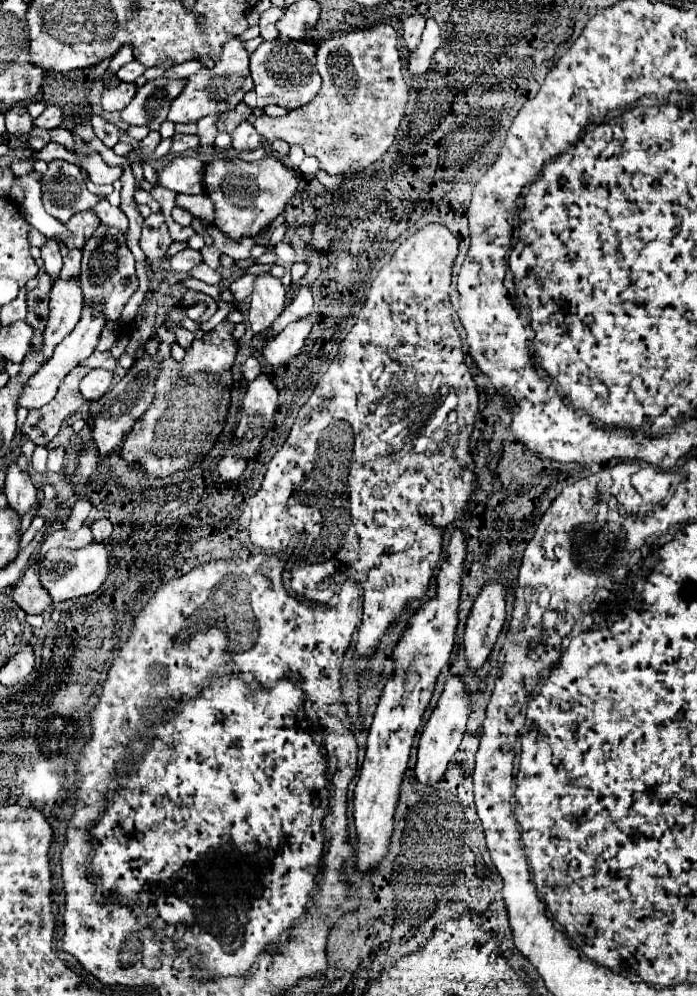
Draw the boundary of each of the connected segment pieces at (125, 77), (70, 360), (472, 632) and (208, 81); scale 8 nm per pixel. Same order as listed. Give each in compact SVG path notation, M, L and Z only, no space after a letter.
M135 59L135 61L131 61L131 63L127 63L127 65L123 65L119 71L117 71L117 77L121 79L121 81L127 81L127 83L133 83L137 77L141 77L145 73L145 67L141 67L141 63Z
M85 307L83 313L81 313L81 321L75 325L75 329L71 331L71 335L67 335L67 339L63 339L63 341L59 343L59 347L55 347L53 357L39 369L37 375L33 375L33 377L25 383L23 393L21 393L21 397L19 397L19 405L25 407L25 409L37 409L37 407L47 405L47 403L55 397L55 391L59 389L59 383L63 381L63 377L65 377L73 367L77 367L79 363L83 363L83 361L95 351L103 325L105 325L105 321L103 321L99 309L95 309L95 307Z
M491 581L479 593L467 625L465 625L465 661L467 671L477 671L485 665L505 623L505 589Z
M231 39L225 43L221 57L215 61L215 67L203 69L203 71L189 77L189 85L173 101L167 119L173 123L191 123L191 121L199 121L201 117L211 115L211 113L229 111L251 89L253 89L253 81L249 75L249 53L245 49L245 41Z

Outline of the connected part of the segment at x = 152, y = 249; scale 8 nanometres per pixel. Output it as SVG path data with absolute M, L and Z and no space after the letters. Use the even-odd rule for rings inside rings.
M151 213L143 221L143 231L141 231L141 239L139 239L139 245L141 245L143 253L147 255L147 261L151 265L165 263L167 261L167 249L169 249L171 241L173 239L167 233L163 213Z

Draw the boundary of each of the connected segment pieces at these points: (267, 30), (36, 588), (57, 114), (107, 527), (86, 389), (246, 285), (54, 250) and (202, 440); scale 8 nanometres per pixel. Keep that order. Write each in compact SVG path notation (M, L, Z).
M271 7L267 9L261 19L259 19L259 29L261 29L261 37L265 41L271 41L275 37L279 37L279 31L277 31L277 21L283 17L283 9L277 9L277 7Z
M35 561L29 563L23 577L17 581L11 599L31 615L45 613L53 607L51 597L47 595L47 591L43 591L43 585L39 583L39 565Z
M47 107L33 123L35 123L35 127L39 127L39 129L51 131L51 129L55 129L55 127L61 125L61 119L63 119L63 113L61 113L59 107Z
M109 519L93 521L89 527L91 527L91 531L93 531L93 535L95 535L95 541L97 541L97 543L103 543L103 541L111 535L111 529L113 529L113 525L111 525L111 521L109 521Z
M91 369L83 379L81 379L81 395L87 401L95 401L103 397L113 381L113 371L107 369Z
M243 275L241 279L237 279L229 285L229 291L233 293L233 299L237 303L243 303L251 295L251 291L253 291L251 283L253 283L253 275Z
M47 241L47 245L41 249L41 257L45 261L45 273L51 275L51 283L55 283L55 279L63 269L63 257L59 253L59 245L53 241Z
M223 321L207 333L205 341L193 341L181 363L175 359L161 363L153 405L123 441L121 453L127 463L139 463L149 477L167 477L191 467L211 451L223 429L231 397L231 365L237 353L237 341L233 341L231 331L233 323Z

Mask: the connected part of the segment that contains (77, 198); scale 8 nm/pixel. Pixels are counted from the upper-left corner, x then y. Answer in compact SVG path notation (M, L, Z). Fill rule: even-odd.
M63 159L49 163L47 173L43 175L41 197L45 211L63 223L75 213L93 209L99 201L99 197L87 189L81 169Z

